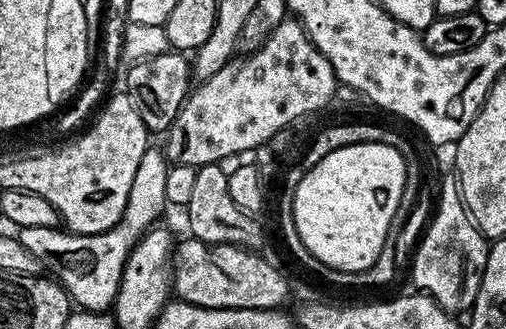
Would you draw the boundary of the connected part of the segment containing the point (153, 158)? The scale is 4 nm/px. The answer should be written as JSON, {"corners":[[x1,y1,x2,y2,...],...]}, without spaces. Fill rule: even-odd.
{"corners":[[151,147,139,159,139,168,135,171,135,179,131,182,131,195,127,195,127,207,123,209,123,215,115,227,111,227,102,233,95,235,79,235,71,233,64,228,58,227,27,227,20,230,19,239,35,259,46,270,50,269,52,276,56,278,62,289,69,294,69,300,78,310,88,311,90,313,99,313,108,310,113,302,117,300,119,283,123,279,123,267,131,255,131,251,141,238,158,224,161,212,167,209,167,171,170,164,165,160,165,154,160,148]]}

